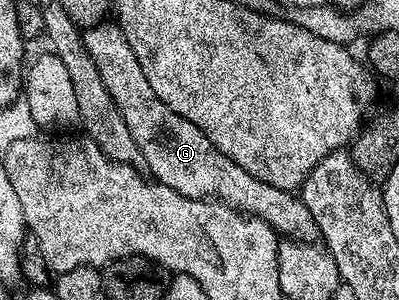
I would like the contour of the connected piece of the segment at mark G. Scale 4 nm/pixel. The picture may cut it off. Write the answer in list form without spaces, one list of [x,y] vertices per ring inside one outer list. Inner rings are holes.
[[[107,20],[98,26],[89,27],[83,33],[82,39],[92,60],[96,60],[100,80],[104,80],[104,88],[108,88],[108,96],[116,100],[116,108],[120,108],[124,116],[124,124],[128,124],[128,132],[132,132],[132,140],[136,140],[136,148],[140,148],[146,161],[145,169],[153,181],[180,192],[180,196],[224,202],[232,209],[250,215],[251,218],[264,220],[279,236],[285,236],[287,239],[314,240],[319,237],[316,224],[312,220],[312,212],[308,212],[301,197],[295,196],[291,191],[281,190],[272,184],[256,180],[248,172],[244,172],[244,168],[240,168],[236,160],[224,156],[224,152],[220,152],[220,148],[216,148],[216,144],[212,144],[212,140],[208,140],[208,136],[204,136],[204,132],[196,128],[196,124],[176,116],[176,112],[172,112],[172,108],[168,108],[168,104],[164,104],[164,100],[160,100],[160,96],[152,92],[152,84],[148,84],[148,76],[144,76],[144,68],[140,68],[140,60],[136,60],[136,52],[132,52],[117,21]]]

